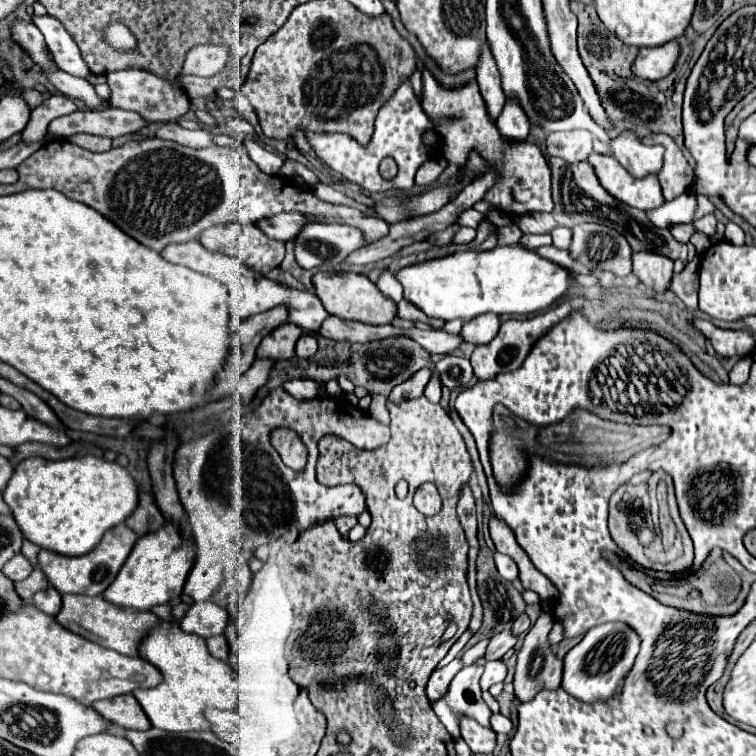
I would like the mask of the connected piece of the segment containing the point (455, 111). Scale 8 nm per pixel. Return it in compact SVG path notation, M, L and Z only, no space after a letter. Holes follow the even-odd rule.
M425 68L423 70L423 90L421 90L421 104L425 112L431 112L435 120L443 118L439 124L439 136L443 142L443 152L447 162L455 166L465 166L469 154L475 150L487 164L487 172L493 170L497 174L495 184L485 192L485 202L493 204L495 210L507 216L523 216L533 212L553 212L551 200L551 174L545 156L541 154L539 146L529 140L505 140L491 120L485 100L475 90L475 94L467 94L467 84L459 88L445 88L435 80L435 76ZM447 116L455 116L455 120L447 120Z

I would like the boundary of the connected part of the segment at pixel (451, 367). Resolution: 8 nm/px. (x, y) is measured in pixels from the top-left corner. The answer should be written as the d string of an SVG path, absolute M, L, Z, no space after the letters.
M447 354L445 358L441 358L435 364L435 370L439 372L441 382L447 388L455 388L455 386L469 386L473 382L473 368L471 362L467 358L461 356L453 356Z

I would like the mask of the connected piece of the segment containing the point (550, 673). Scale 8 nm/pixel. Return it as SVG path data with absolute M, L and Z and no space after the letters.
M543 608L537 616L537 622L531 626L527 632L523 646L517 654L517 672L515 672L515 694L519 702L529 702L533 696L541 690L557 690L561 688L561 678L563 678L563 662L551 652L551 646L547 642L547 634L553 626L553 616Z

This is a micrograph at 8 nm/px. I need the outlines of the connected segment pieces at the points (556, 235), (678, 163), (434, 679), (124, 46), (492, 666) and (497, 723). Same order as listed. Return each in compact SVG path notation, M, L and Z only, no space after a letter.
M557 226L557 228L551 230L551 236L553 236L553 244L555 244L557 248L569 248L569 246L571 246L571 238L573 238L573 234L571 234L569 228L565 228L565 226Z
M651 134L651 136L643 138L643 144L647 144L647 146L663 144L665 146L663 170L657 176L661 182L665 200L673 200L693 186L693 168L689 166L689 162L685 160L685 156L681 154L681 150L677 148L677 144L673 142L671 136Z
M458 656L445 667L433 672L426 686L426 694L431 703L447 692L450 682L462 667L461 656Z
M111 24L111 26L107 26L105 40L113 48L119 48L119 50L131 50L131 48L135 48L135 36L131 36L131 32L123 24Z
M497 660L497 662L487 662L485 664L485 672L481 676L481 688L483 690L489 690L493 684L497 682L503 682L507 676L507 666L503 660Z
M493 714L491 724L493 724L493 730L497 734L513 734L513 730L515 730L513 720L509 716L503 716L503 714Z

